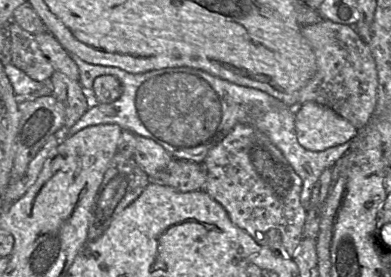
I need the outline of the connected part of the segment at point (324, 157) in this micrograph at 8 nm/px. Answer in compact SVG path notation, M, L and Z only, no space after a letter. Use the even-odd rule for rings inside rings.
M73 58L79 69L79 82L85 90L90 91L96 77L108 75L120 81L122 94L111 103L92 103L72 126L70 134L93 125L116 124L134 135L157 142L174 159L202 163L209 150L236 125L252 125L270 139L301 178L300 202L306 209L321 174L334 167L356 140L321 152L309 151L297 140L296 108L285 105L263 91L231 83L202 70L173 67L131 74L117 67L93 65Z

